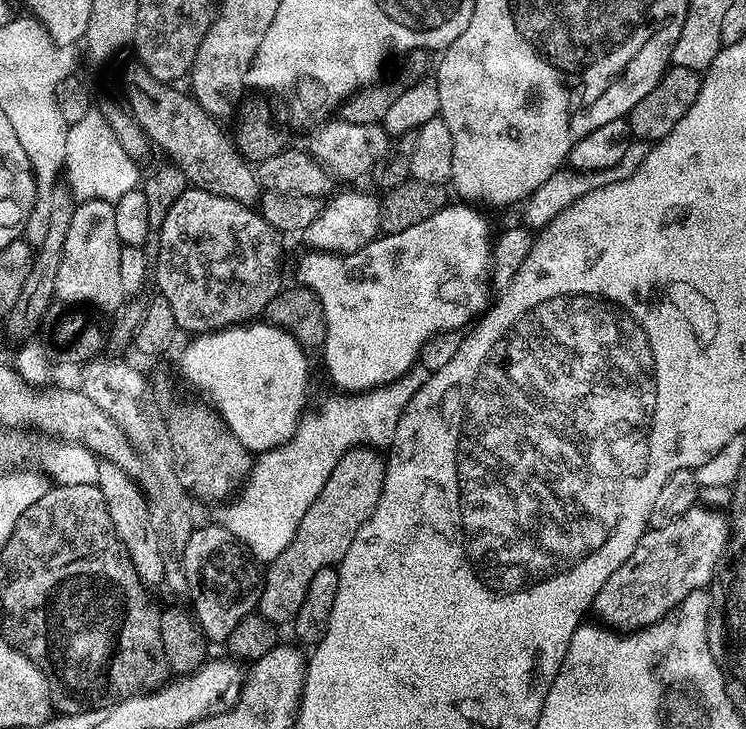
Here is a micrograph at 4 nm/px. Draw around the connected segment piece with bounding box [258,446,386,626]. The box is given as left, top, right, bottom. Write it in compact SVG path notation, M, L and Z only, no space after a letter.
M369 446L352 448L346 454L342 454L338 466L334 466L330 478L326 478L318 498L314 498L314 502L310 502L310 510L302 514L302 522L298 522L298 530L290 546L286 546L286 550L282 550L282 554L278 554L278 558L274 558L267 565L268 572L266 568L260 586L259 615L265 616L277 626L283 626L287 620L288 623L295 621L298 606L302 606L302 598L306 598L306 589L310 587L310 578L314 578L318 570L339 565L346 550L350 550L350 542L354 542L354 534L358 534L360 525L368 521L370 514L374 514L384 485L385 463L385 457L377 449Z

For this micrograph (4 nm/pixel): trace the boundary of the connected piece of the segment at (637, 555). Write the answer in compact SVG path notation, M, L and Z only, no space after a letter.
M697 506L686 510L682 518L674 518L661 528L649 528L643 538L634 546L634 554L610 574L606 586L598 590L592 608L605 625L616 630L635 630L645 628L658 622L670 610L677 608L690 594L699 588L707 589L713 583L714 577L725 559L730 547L730 520L723 511L712 506Z

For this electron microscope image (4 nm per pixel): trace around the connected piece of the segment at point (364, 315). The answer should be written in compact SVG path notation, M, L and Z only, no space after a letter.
M468 202L449 203L434 218L426 218L426 222L418 222L418 226L409 226L406 230L389 232L379 238L371 240L367 246L357 252L352 252L349 256L341 256L334 252L323 250L308 250L308 253L300 260L296 272L300 275L299 283L310 289L322 302L324 311L324 321L326 322L326 334L322 345L324 352L324 364L328 367L328 376L348 394L361 394L370 392L373 388L382 388L385 384L393 384L396 380L403 378L410 369L417 367L420 359L422 346L433 338L441 334L452 334L455 328L460 328L463 324L471 325L489 307L490 295L488 296L488 276L490 280L490 269L494 264L494 232L488 229L488 220L479 212L479 207Z

